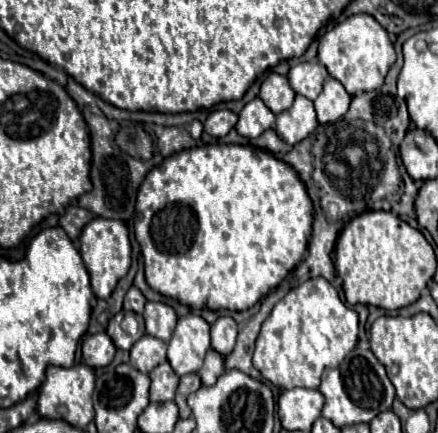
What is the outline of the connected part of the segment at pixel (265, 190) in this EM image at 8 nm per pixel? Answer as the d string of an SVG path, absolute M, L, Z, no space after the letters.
M215 143L215 145L203 145L203 147L193 147L185 149L179 153L173 153L163 159L159 167L149 171L149 175L143 179L139 193L137 193L137 205L135 205L135 239L141 245L141 255L145 263L145 279L149 287L163 297L175 299L181 305L189 305L195 309L229 309L229 311L245 311L259 303L271 289L275 289L287 273L303 259L311 235L311 225L313 225L313 203L305 191L303 181L299 179L297 171L287 165L285 161L277 159L275 155L269 155L269 151L261 151L257 147L249 145L225 145L225 143Z

